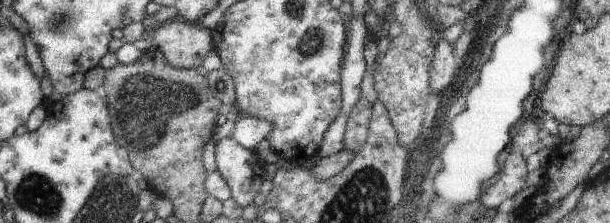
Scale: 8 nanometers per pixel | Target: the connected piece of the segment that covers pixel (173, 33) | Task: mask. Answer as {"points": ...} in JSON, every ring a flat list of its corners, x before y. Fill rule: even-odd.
{"points":[[184,19,166,21,152,34,152,45,164,54,174,69,191,70,200,67,213,49,211,32,201,24]]}

